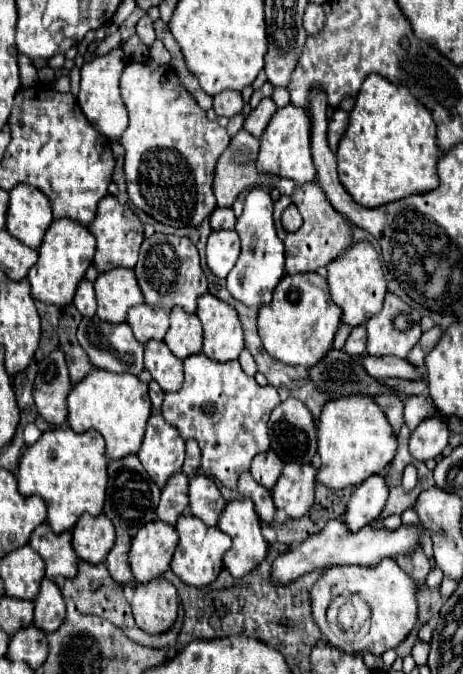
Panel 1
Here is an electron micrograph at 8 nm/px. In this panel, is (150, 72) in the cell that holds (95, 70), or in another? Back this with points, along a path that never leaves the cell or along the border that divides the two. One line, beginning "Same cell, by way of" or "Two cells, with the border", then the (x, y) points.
Two cells, with the border (119, 140), (122, 133), (128, 128), (129, 123), (128, 112), (123, 106), (119, 88), (119, 82), (126, 61)

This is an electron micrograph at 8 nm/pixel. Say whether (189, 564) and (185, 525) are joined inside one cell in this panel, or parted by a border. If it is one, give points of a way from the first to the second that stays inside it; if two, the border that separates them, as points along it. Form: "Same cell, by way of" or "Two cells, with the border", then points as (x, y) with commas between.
Same cell, by way of (189, 545)

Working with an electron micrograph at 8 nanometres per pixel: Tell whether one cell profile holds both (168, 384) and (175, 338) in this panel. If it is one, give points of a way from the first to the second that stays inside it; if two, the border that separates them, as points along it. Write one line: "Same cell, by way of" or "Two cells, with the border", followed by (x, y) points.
Two cells, with the border (164, 340), (164, 343), (166, 343), (168, 349), (170, 349), (170, 351), (176, 357), (178, 357), (178, 359), (183, 360)

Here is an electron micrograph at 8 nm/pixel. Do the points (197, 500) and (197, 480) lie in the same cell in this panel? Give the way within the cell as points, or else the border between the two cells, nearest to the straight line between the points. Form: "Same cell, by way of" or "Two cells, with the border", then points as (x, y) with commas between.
Same cell, by way of (196, 490)

